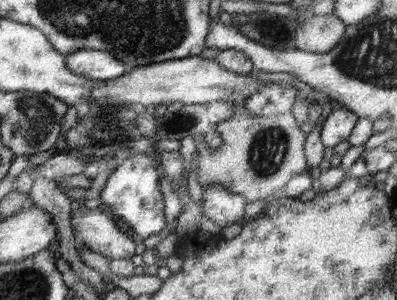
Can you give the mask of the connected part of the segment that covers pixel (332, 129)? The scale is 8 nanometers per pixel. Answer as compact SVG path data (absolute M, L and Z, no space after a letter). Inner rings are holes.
M343 106L332 110L322 123L321 139L324 147L333 148L336 144L347 140L358 120L359 117L354 112Z

